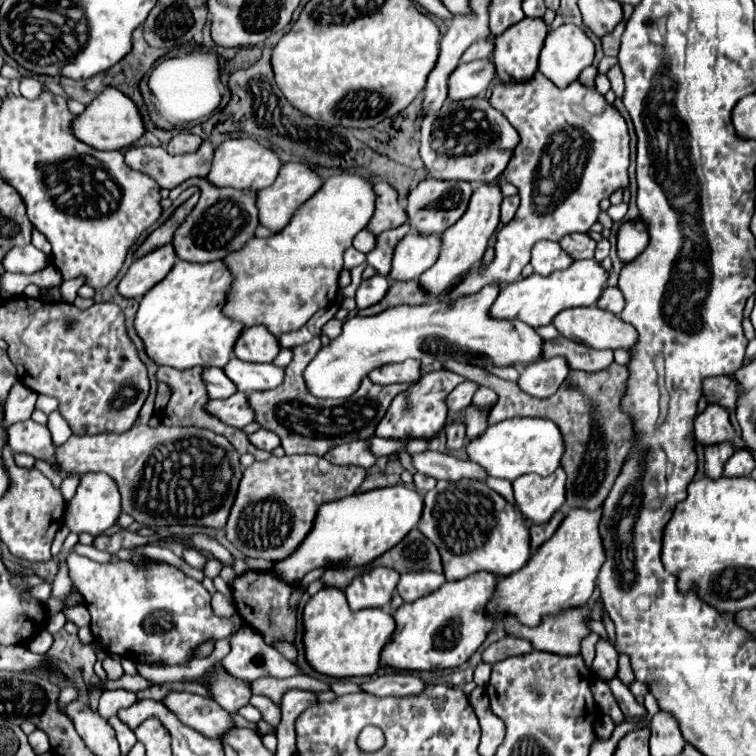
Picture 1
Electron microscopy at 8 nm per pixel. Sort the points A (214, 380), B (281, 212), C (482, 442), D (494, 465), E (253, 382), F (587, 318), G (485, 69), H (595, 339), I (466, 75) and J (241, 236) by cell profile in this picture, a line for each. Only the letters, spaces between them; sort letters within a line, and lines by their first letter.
A
B
C D
E
F H
G I
J

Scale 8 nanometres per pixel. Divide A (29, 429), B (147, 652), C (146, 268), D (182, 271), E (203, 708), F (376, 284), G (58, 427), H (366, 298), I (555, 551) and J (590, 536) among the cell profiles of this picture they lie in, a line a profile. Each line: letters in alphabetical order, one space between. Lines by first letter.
A
B
C
D
E
F H
G
I J

